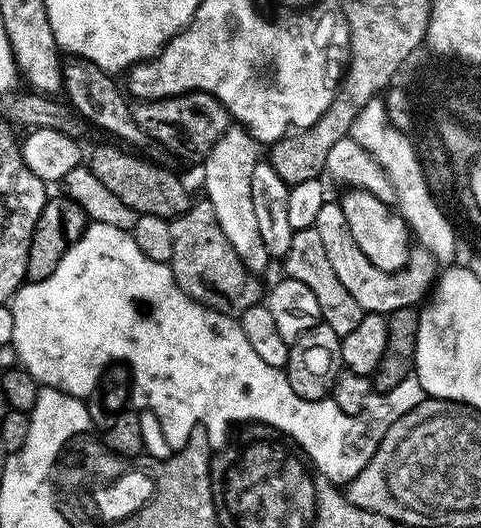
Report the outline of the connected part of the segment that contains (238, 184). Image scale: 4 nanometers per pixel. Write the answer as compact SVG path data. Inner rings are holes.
M231 125L212 145L202 167L202 183L206 186L205 198L216 213L216 221L228 237L228 245L236 249L236 257L246 266L247 271L262 273L272 258L264 249L264 237L260 237L260 225L256 222L256 205L252 205L252 169L260 161L260 144L241 125Z

